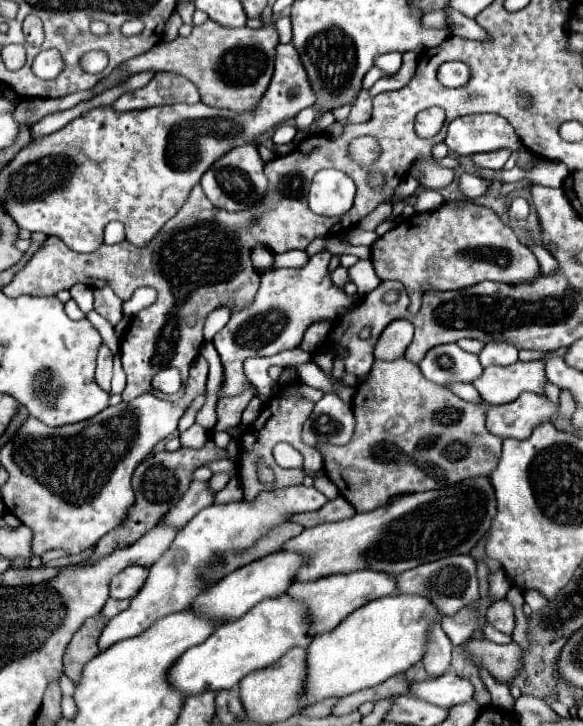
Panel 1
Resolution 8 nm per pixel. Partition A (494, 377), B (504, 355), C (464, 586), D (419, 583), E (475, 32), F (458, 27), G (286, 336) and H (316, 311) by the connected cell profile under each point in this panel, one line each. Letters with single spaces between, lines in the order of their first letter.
A
B
C D
E F
G H

